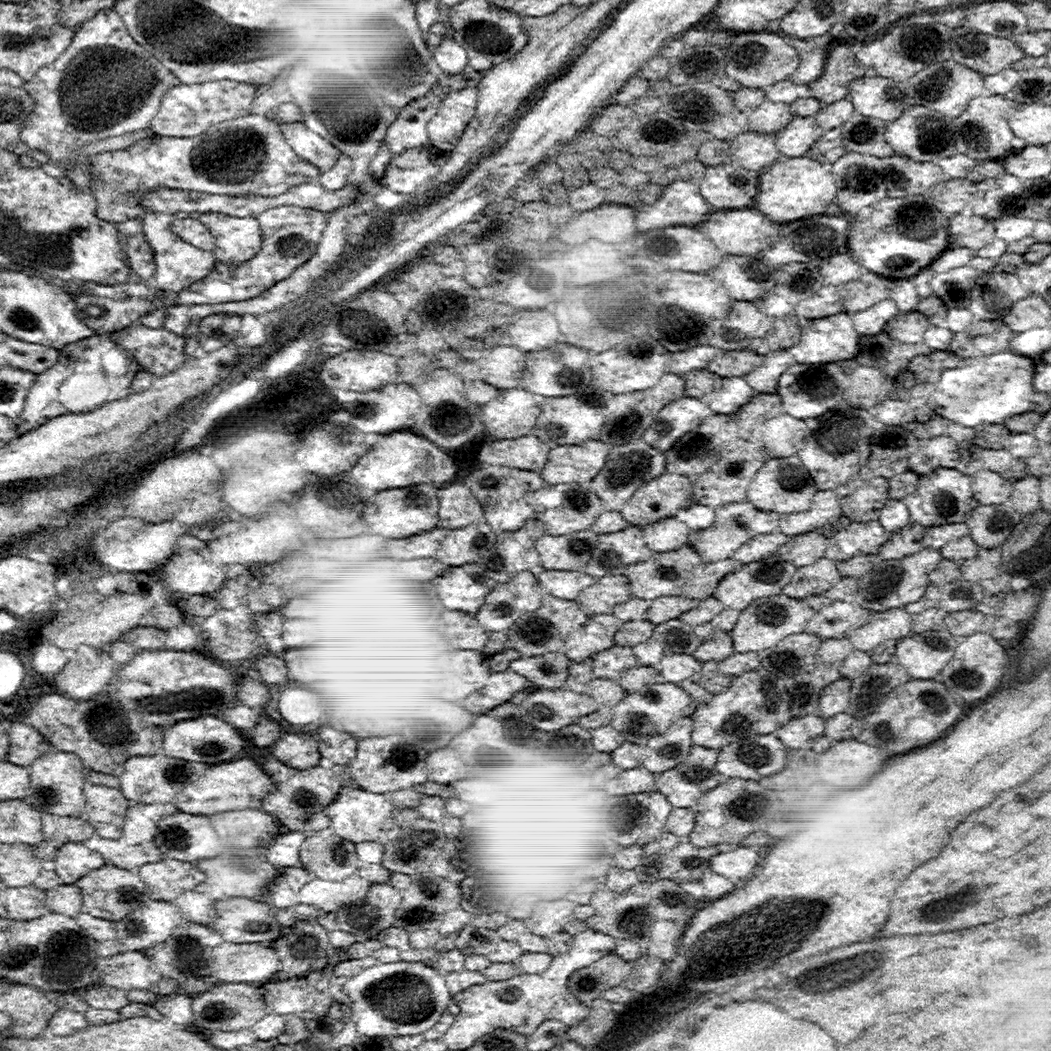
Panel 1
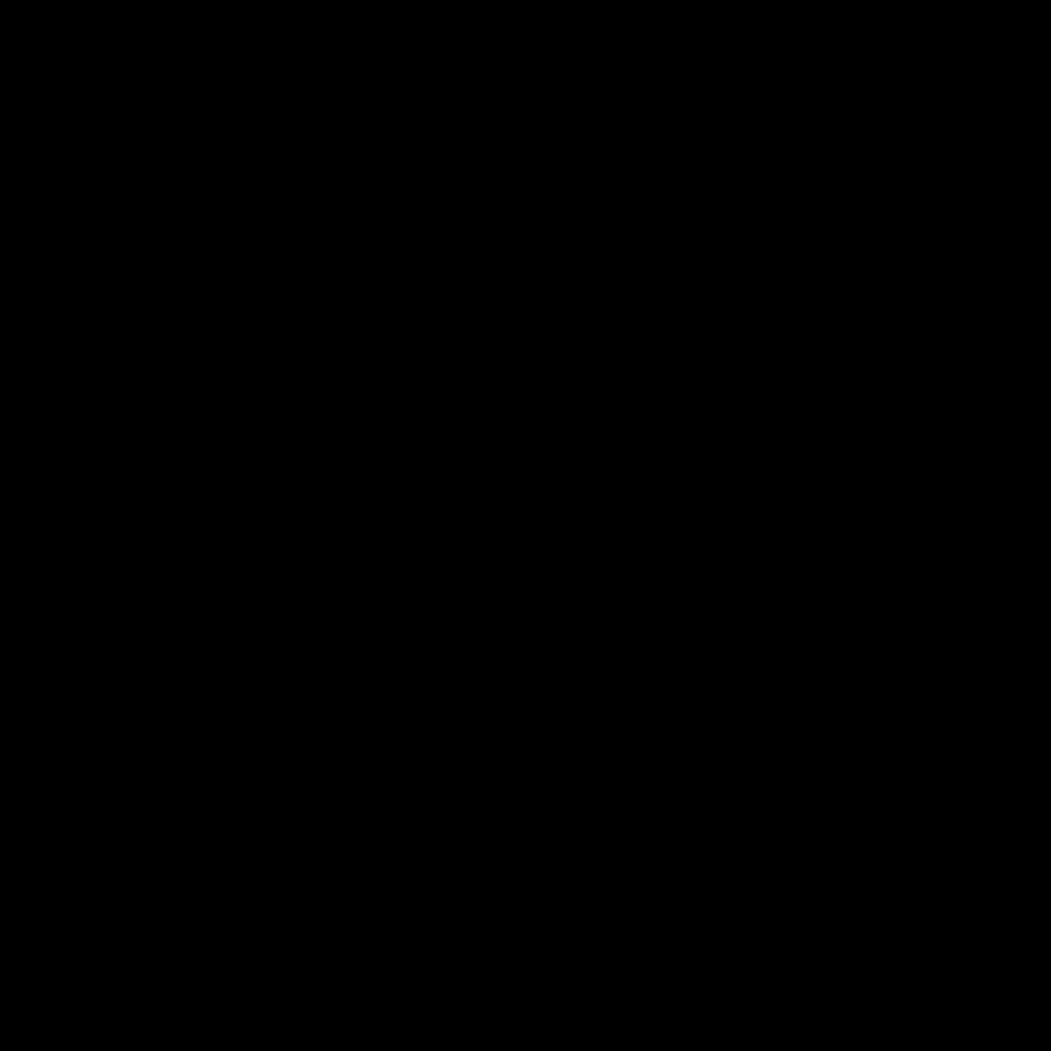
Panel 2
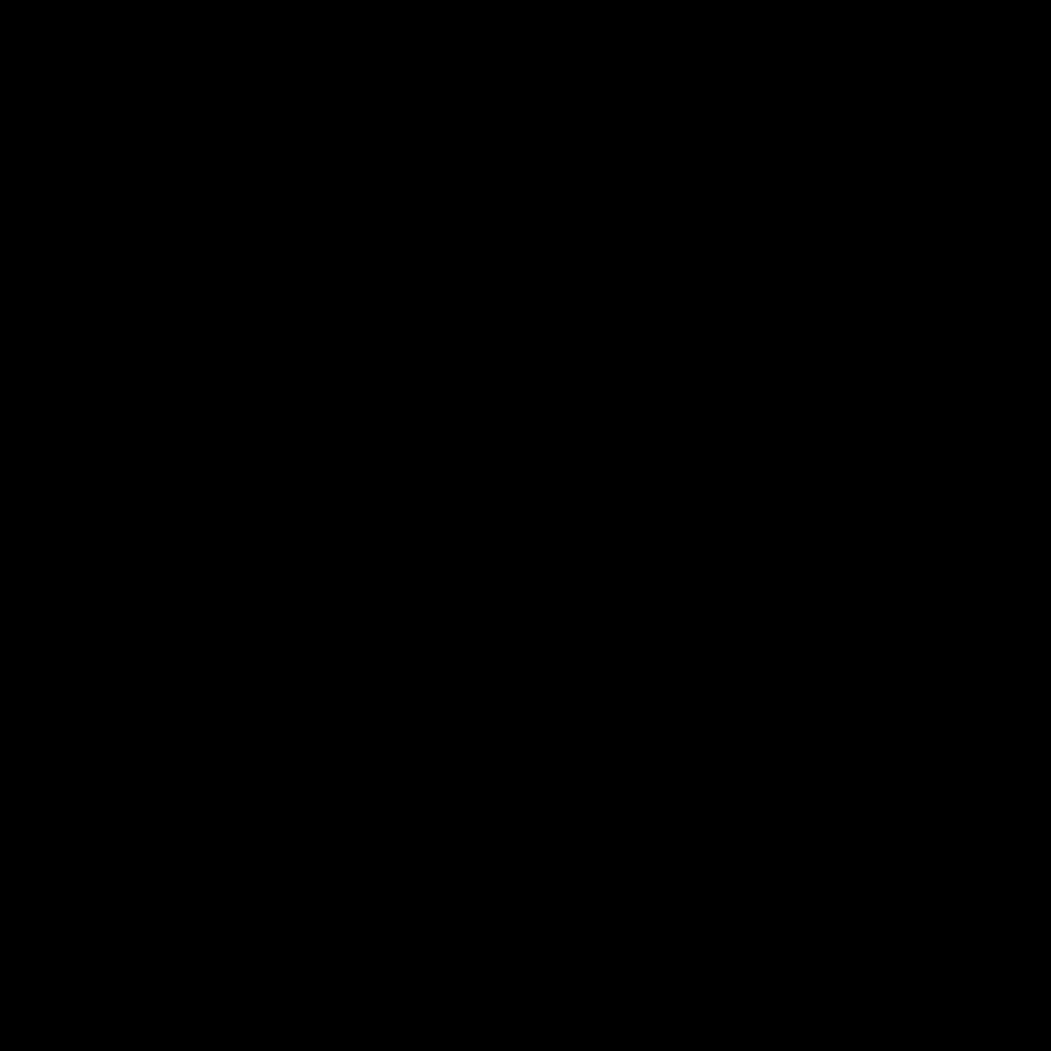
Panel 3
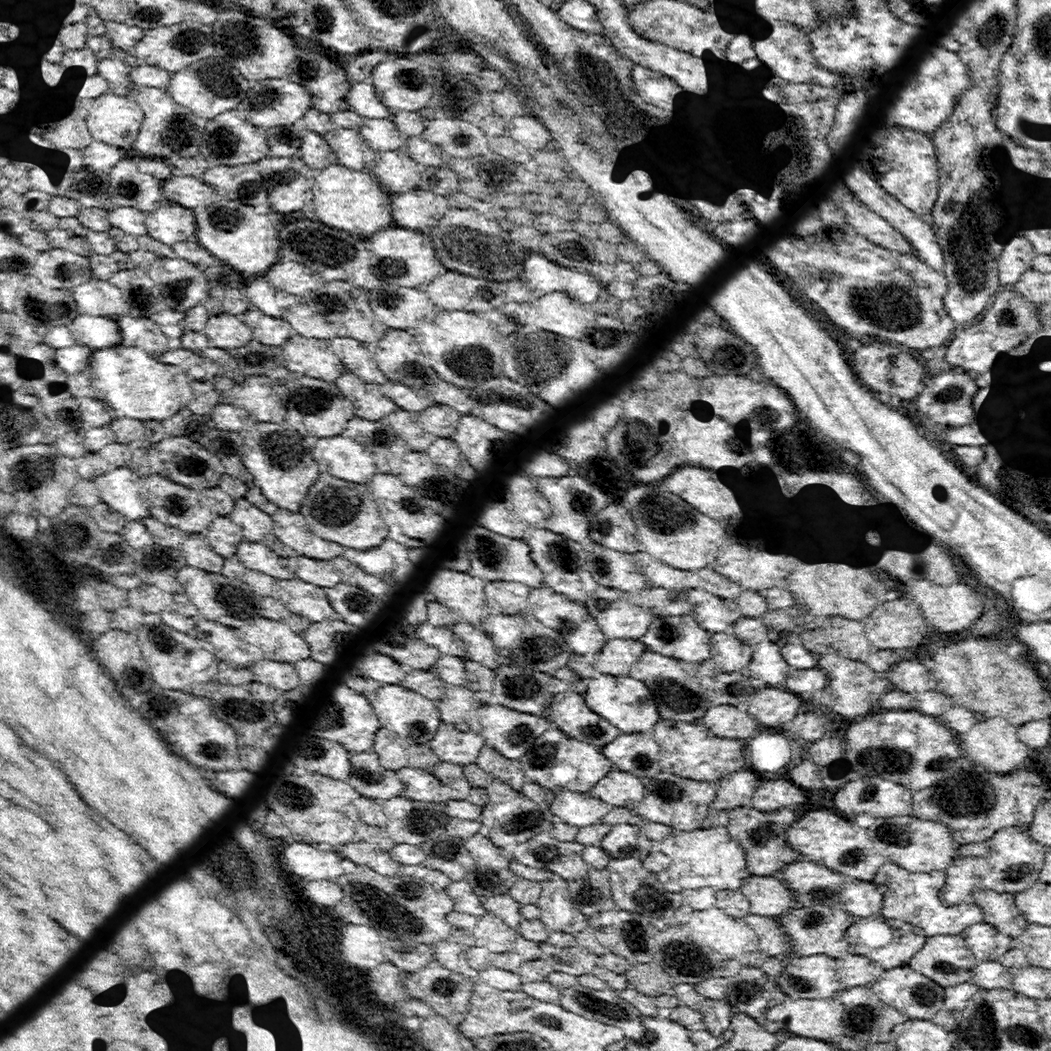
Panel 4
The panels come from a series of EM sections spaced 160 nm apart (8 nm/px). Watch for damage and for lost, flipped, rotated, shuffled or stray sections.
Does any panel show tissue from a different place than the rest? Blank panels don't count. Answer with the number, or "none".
none

